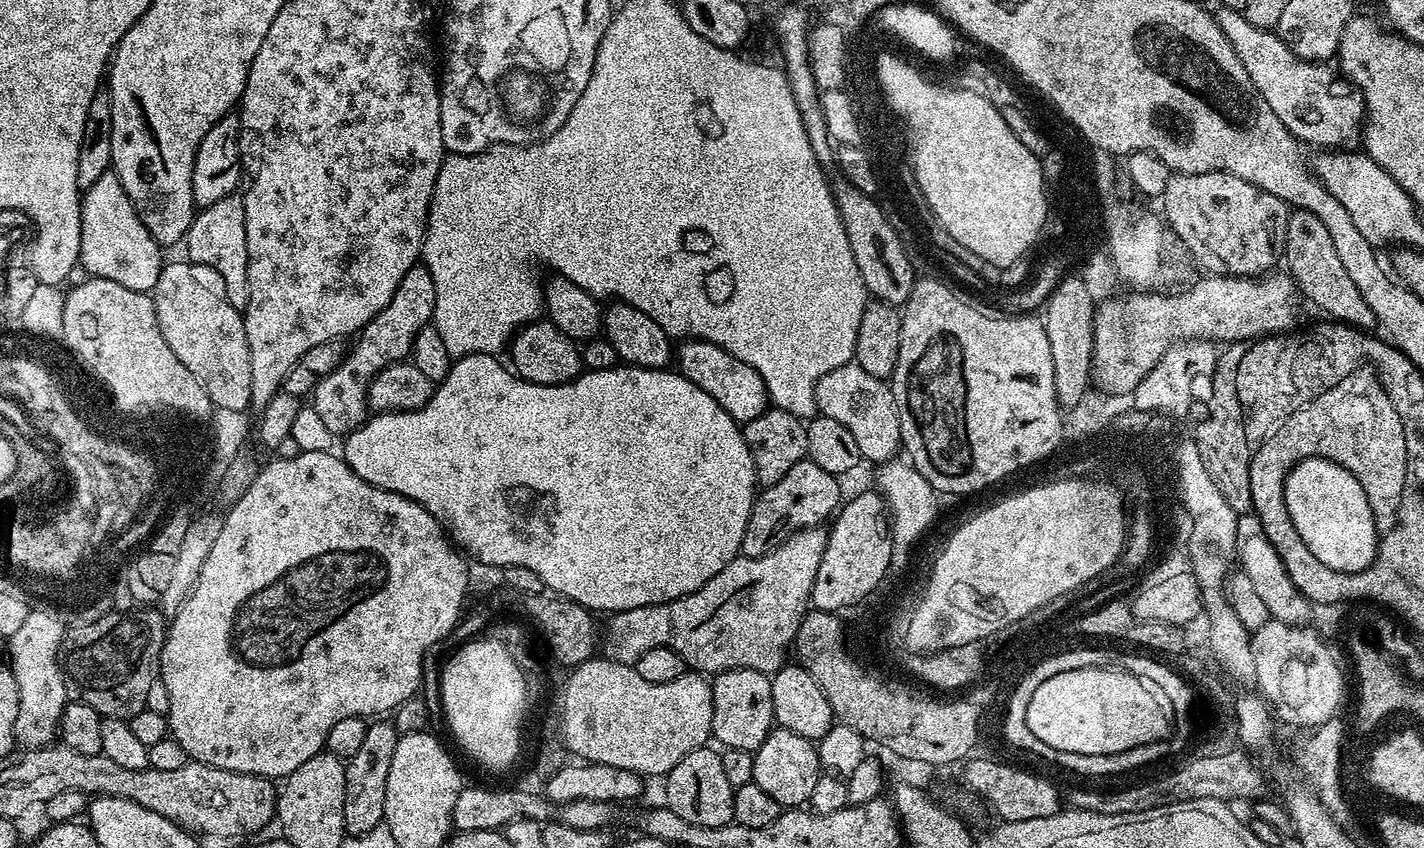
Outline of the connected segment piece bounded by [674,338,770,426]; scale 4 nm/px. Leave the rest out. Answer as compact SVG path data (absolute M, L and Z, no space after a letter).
M685 339L684 344L675 349L674 364L680 375L684 376L694 386L706 390L730 418L734 418L737 424L743 426L758 418L758 414L767 412L770 407L770 397L766 390L766 384L762 382L762 374L754 370L754 366L746 366L734 354L730 354L722 346L711 344L705 340Z

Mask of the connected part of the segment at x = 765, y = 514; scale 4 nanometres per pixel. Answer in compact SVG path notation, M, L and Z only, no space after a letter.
M810 459L799 460L790 466L790 471L781 480L767 485L757 495L746 522L746 534L742 534L741 553L745 556L762 556L777 541L797 532L799 528L823 525L841 507L840 484L837 477L831 476Z

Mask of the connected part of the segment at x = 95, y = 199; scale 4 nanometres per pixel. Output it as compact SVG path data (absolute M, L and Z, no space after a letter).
M115 172L102 174L92 186L83 189L80 225L80 264L88 276L110 278L110 282L118 282L118 286L126 286L126 290L151 293L162 267L162 248L150 230L146 230Z

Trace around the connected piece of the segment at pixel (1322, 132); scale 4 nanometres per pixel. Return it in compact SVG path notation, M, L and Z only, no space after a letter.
M1223 6L1217 9L1214 15L1218 26L1222 34L1226 34L1230 46L1234 46L1234 54L1238 54L1238 62L1246 66L1246 74L1250 74L1250 82L1254 82L1258 94L1266 98L1270 110L1278 114L1282 126L1286 126L1286 130L1290 130L1290 134L1296 137L1301 145L1313 144L1316 150L1352 150L1361 143L1362 125L1366 119L1364 99L1359 88L1351 80L1345 78L1335 67L1327 63L1298 58L1275 31L1250 26L1243 12L1235 12Z

